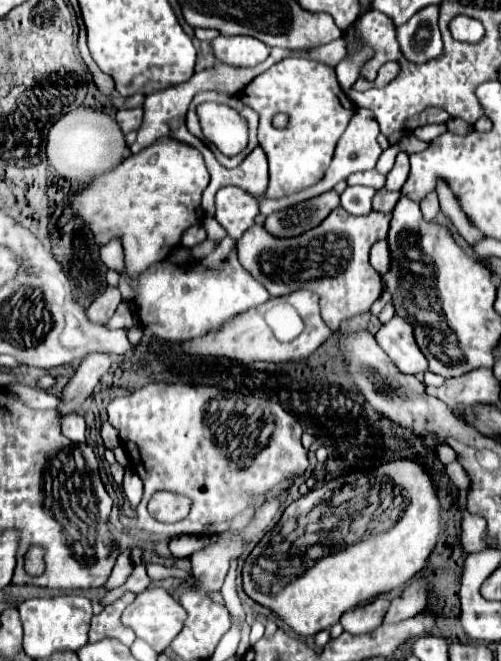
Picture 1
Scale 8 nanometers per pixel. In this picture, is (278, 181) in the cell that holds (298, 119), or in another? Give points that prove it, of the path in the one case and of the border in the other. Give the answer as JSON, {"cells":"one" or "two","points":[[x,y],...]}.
{"cells":"one","points":[[289,169]]}

